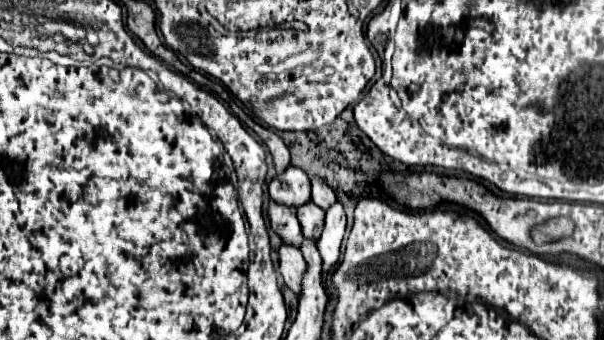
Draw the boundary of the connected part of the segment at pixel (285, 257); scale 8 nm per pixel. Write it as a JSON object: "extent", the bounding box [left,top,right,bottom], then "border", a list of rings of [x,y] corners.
{"extent":[278,244,306,294],"border":[[[282,244],[278,250],[278,270],[286,282],[286,286],[300,294],[300,278],[306,270],[306,262],[300,254],[300,250],[296,246],[290,244]]]}

